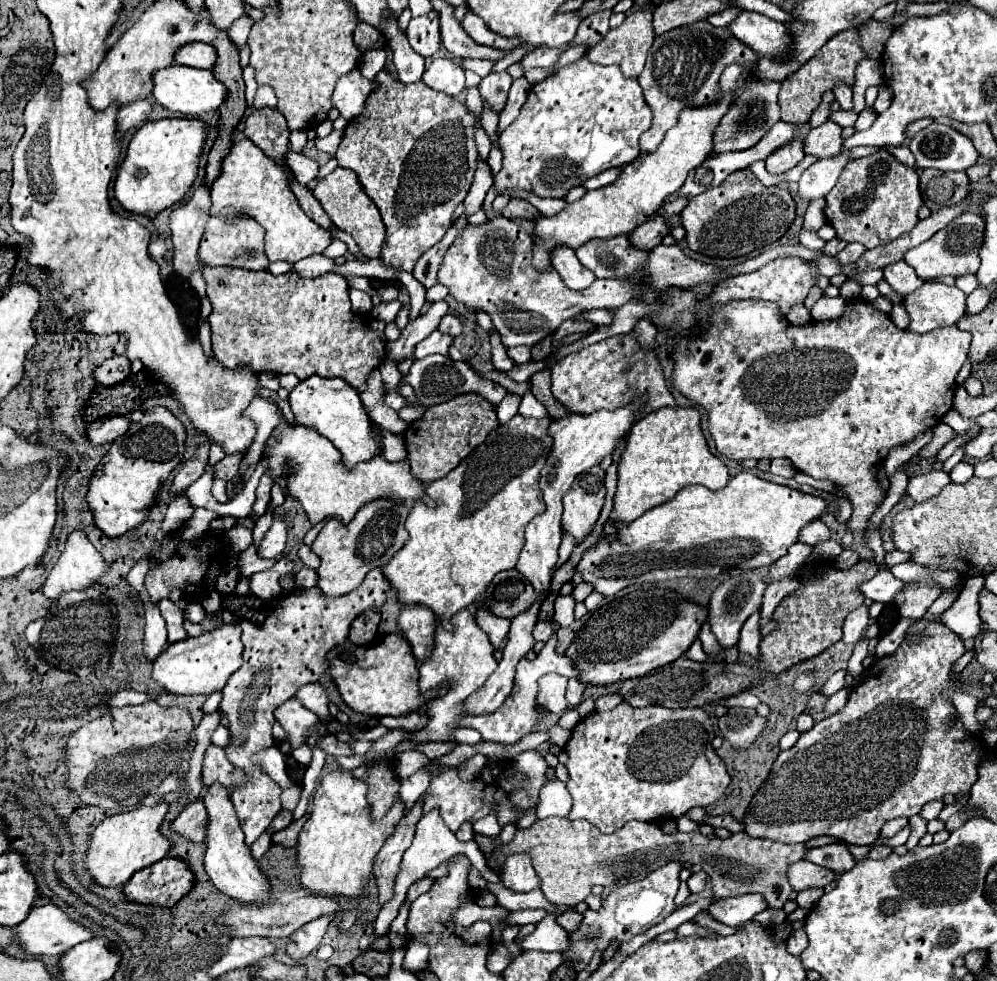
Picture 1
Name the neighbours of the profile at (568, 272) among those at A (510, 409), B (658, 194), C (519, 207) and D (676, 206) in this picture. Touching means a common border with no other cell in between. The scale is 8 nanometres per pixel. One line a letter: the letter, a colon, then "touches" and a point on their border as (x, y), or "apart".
A: apart
B: touches (555, 250)
C: apart
D: apart

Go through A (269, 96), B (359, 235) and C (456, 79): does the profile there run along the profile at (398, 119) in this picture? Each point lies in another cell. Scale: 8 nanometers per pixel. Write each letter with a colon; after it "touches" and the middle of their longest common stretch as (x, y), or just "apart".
A: apart
B: touches (374, 204)
C: touches (437, 89)

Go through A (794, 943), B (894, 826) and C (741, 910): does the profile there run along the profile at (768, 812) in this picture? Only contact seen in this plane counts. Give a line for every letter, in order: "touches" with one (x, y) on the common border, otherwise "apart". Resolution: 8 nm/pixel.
A: apart
B: touches (889, 821)
C: apart

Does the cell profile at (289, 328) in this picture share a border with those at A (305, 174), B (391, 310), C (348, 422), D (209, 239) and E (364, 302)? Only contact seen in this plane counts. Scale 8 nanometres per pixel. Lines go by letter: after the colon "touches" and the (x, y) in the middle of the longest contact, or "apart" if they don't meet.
A: apart
B: touches (377, 319)
C: touches (333, 377)
D: touches (236, 267)
E: touches (351, 306)

